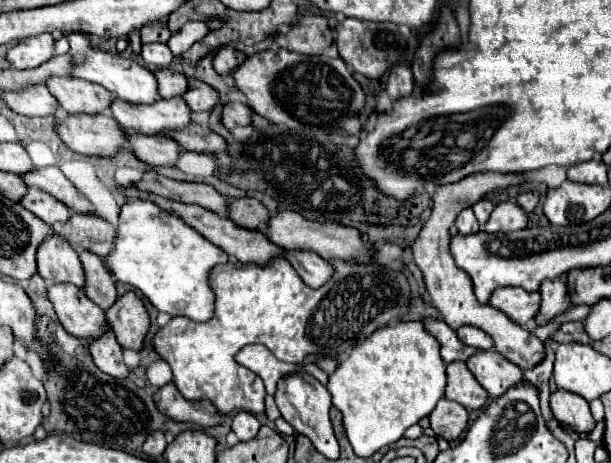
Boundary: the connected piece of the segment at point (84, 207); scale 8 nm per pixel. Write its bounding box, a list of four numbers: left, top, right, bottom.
[21,166,95,212]

